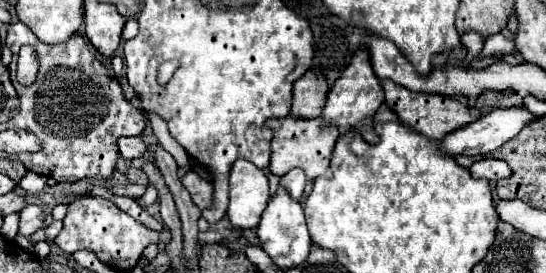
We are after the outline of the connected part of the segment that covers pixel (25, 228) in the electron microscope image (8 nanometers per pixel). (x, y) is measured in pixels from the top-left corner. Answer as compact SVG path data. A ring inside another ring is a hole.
M26 205L20 211L20 227L18 227L18 235L22 237L30 237L36 229L40 229L44 223L44 211L38 205Z

